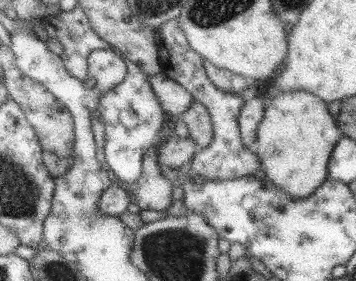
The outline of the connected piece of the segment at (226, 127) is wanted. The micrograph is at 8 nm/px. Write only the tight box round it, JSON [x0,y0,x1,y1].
[158,19,260,181]

